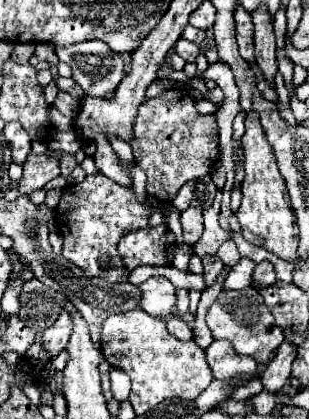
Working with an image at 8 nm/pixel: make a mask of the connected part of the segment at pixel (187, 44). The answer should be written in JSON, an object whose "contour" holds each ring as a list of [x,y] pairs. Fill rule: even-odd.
{"contour":[[[181,37],[181,39],[175,43],[175,53],[177,53],[179,57],[183,57],[185,61],[195,61],[197,55],[201,53],[201,49],[199,49],[197,43],[191,43],[191,41],[187,41],[187,39]]]}

